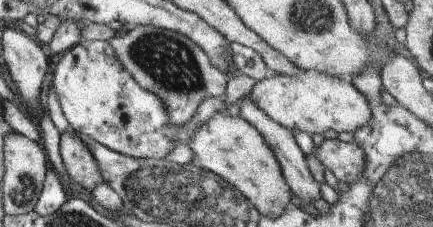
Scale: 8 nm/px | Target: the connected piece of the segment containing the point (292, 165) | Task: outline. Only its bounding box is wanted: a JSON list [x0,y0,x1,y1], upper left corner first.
[236,95,324,207]

